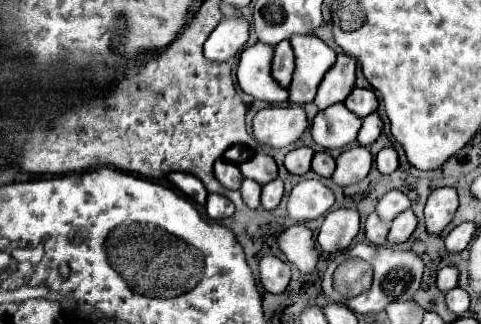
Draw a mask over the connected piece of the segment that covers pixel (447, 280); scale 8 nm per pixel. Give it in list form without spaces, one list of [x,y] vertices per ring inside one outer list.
[[[443,267],[439,273],[437,273],[437,287],[441,291],[449,291],[457,285],[459,281],[459,269],[457,267]]]

